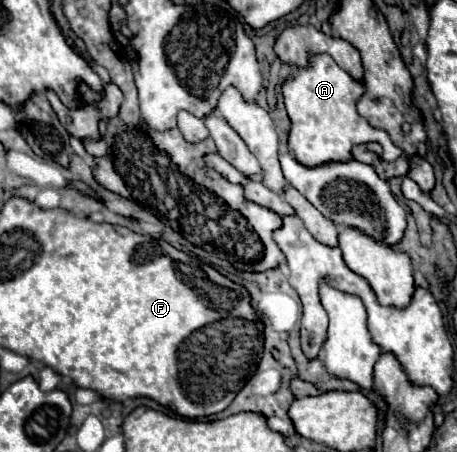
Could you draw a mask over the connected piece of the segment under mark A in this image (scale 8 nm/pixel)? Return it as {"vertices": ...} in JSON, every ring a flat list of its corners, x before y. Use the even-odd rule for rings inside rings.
{"vertices":[[311,54,307,66,295,66,291,80,283,82,281,88,287,116,291,120,289,130,289,150,295,160,307,168,315,168,329,162,349,162,353,160,353,146,377,142,381,144,381,160,393,162,401,156,401,150,389,140,385,130,373,128,359,112,357,102,365,94,365,86,351,78,329,54]]}

